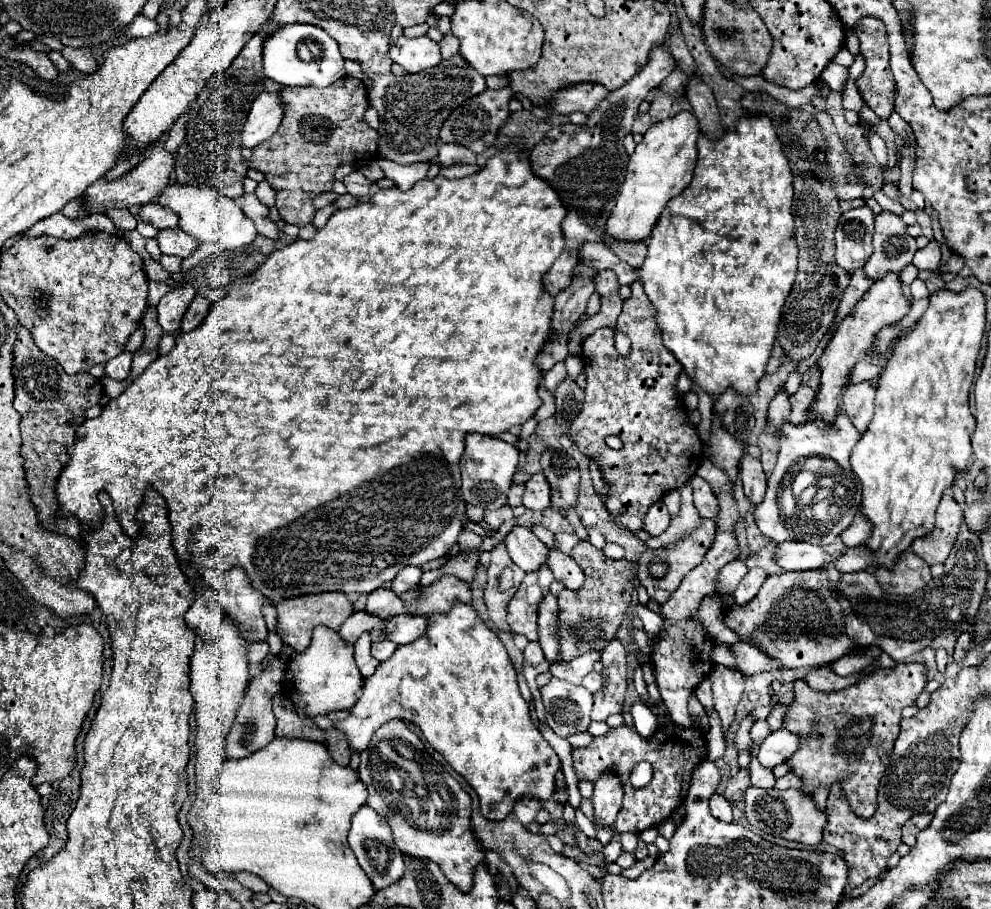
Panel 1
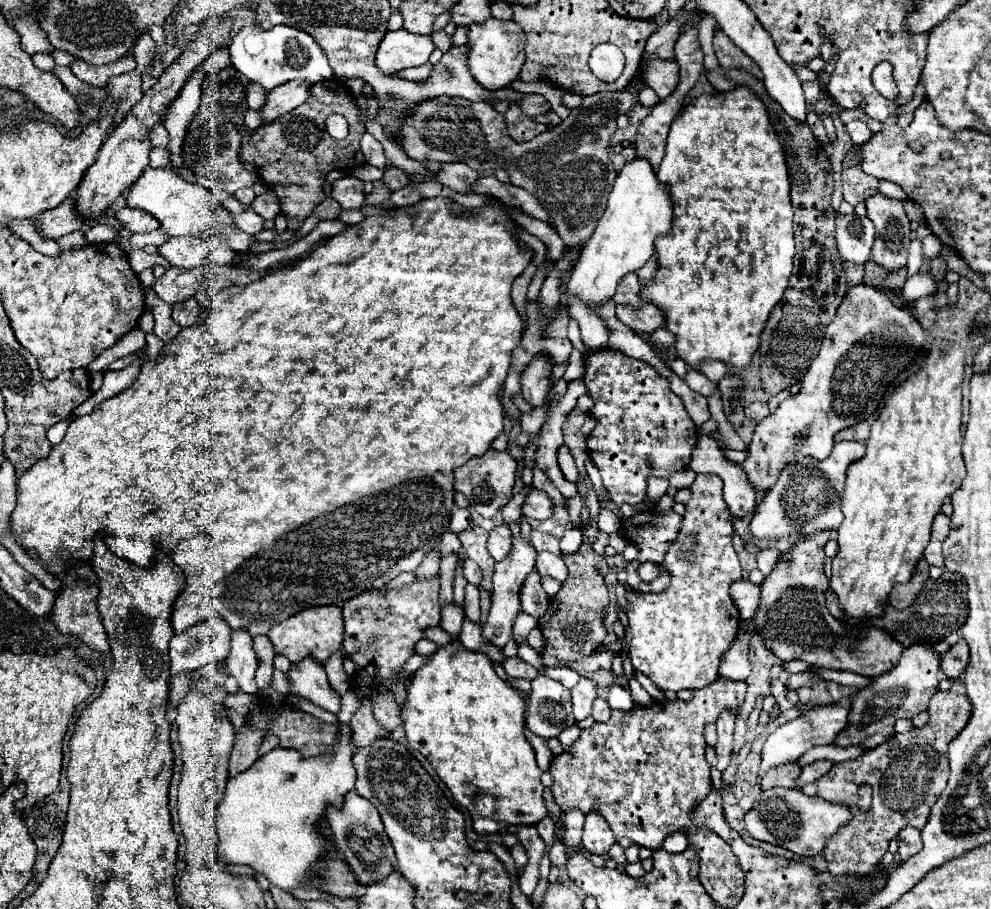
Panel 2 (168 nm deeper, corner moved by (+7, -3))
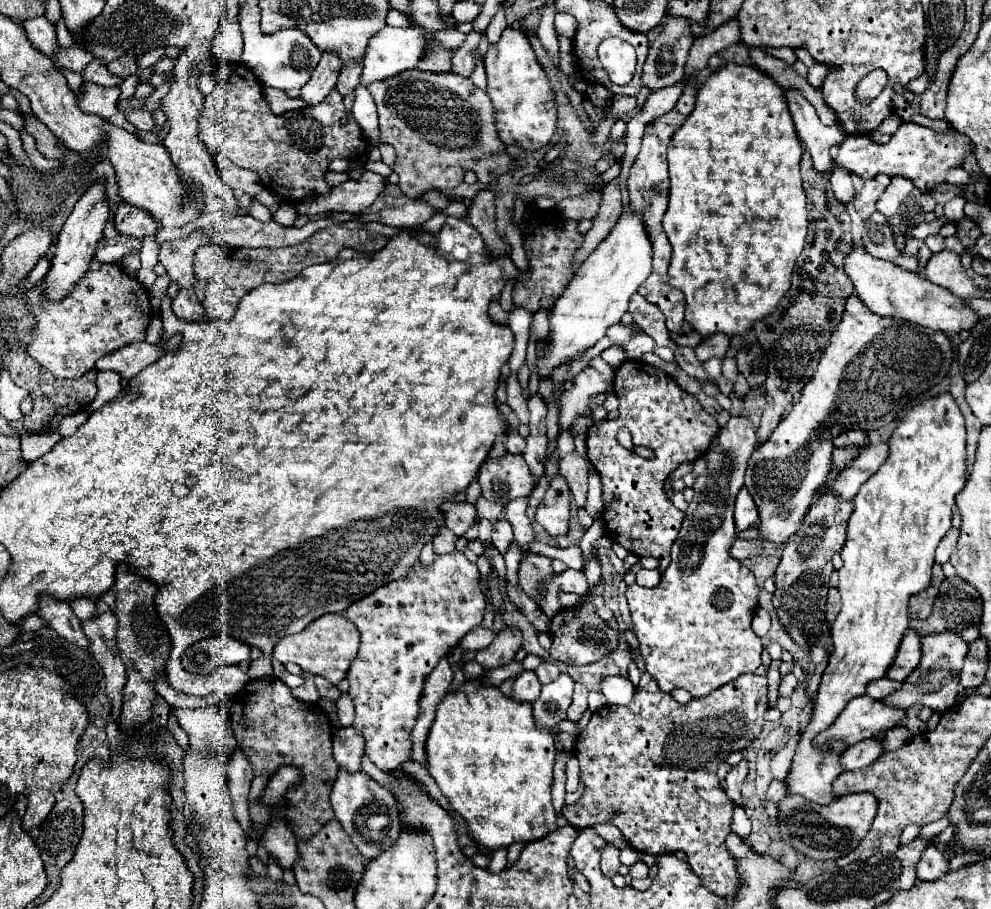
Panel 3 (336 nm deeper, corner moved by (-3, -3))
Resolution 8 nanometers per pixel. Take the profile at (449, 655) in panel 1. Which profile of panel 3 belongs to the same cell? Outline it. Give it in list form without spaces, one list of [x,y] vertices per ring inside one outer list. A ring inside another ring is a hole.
[[[482,678],[464,682],[458,692],[446,694],[446,698],[438,704],[436,720],[426,742],[426,752],[428,772],[452,808],[464,818],[468,836],[486,852],[508,848],[512,842],[540,840],[558,828],[550,798],[556,746],[550,728],[536,726],[532,704],[514,702],[498,688],[482,688]]]

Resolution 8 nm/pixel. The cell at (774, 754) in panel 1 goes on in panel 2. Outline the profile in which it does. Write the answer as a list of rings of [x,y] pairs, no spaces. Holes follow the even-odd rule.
[[[842,698],[838,704],[830,704],[830,706],[816,706],[810,710],[804,710],[796,720],[776,728],[768,740],[764,742],[762,748],[762,760],[760,760],[760,772],[768,772],[772,768],[778,768],[782,764],[788,762],[796,762],[806,750],[810,750],[812,746],[822,746],[822,744],[832,744],[832,740],[836,738],[836,734],[840,730],[844,730],[848,724],[848,698]]]

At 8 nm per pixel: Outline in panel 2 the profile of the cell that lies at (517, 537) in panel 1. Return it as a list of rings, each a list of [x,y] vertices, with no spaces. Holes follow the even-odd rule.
[[[506,524],[496,526],[488,534],[488,552],[492,554],[492,558],[496,562],[502,562],[510,556],[510,552],[512,552],[512,532]]]

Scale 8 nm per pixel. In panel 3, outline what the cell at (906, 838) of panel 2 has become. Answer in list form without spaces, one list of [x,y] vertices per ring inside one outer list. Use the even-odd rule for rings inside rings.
[[[926,848],[922,860],[918,862],[918,878],[922,882],[940,880],[948,870],[950,870],[950,862],[944,858],[944,854],[936,848]]]

